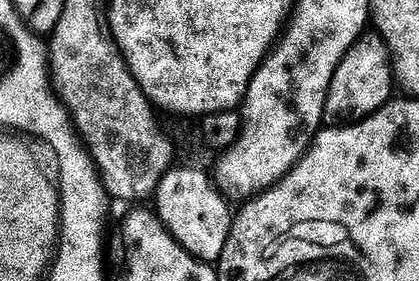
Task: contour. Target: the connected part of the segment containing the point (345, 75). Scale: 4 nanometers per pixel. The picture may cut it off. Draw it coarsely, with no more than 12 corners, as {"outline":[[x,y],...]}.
{"outline":[[361,36],[330,80],[323,125],[361,122],[393,101],[382,38]]}

